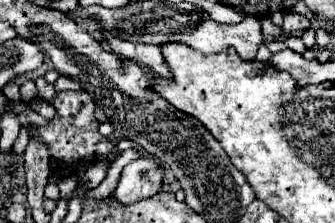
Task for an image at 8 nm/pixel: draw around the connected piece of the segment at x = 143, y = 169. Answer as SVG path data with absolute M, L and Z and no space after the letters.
M142 157L124 167L118 187L114 189L114 199L122 205L136 203L140 199L152 197L160 191L164 183L164 169L152 157Z

